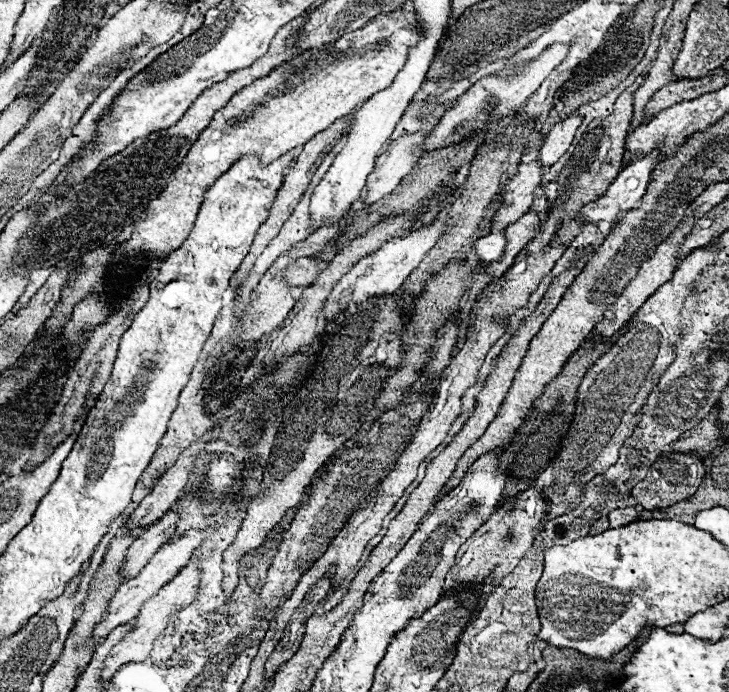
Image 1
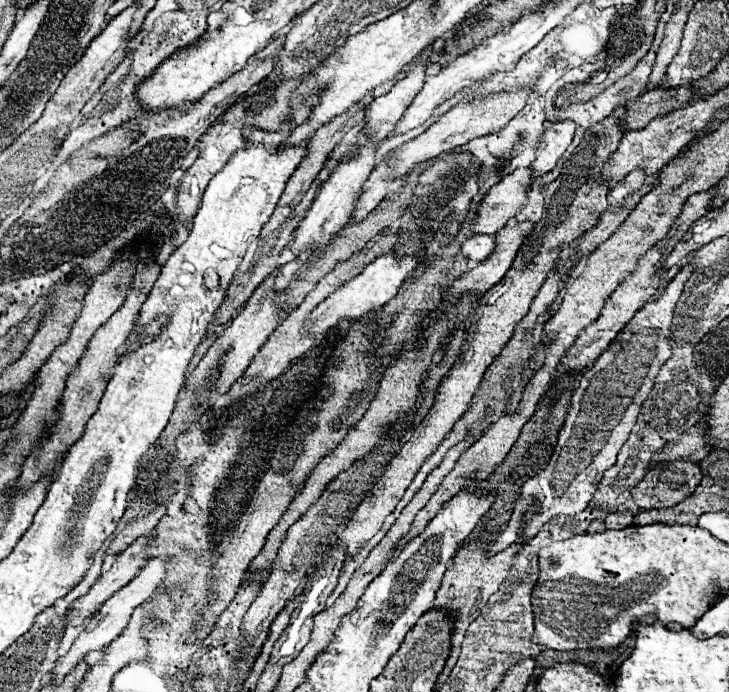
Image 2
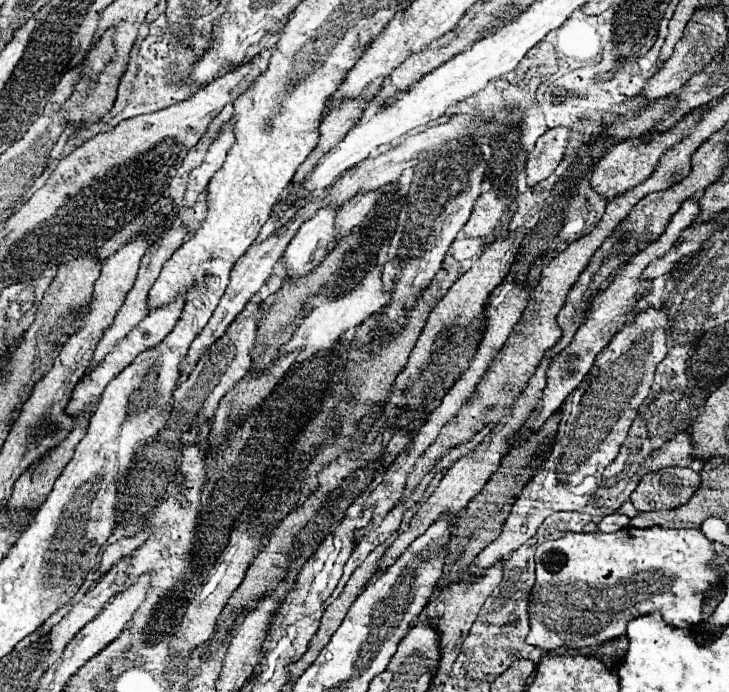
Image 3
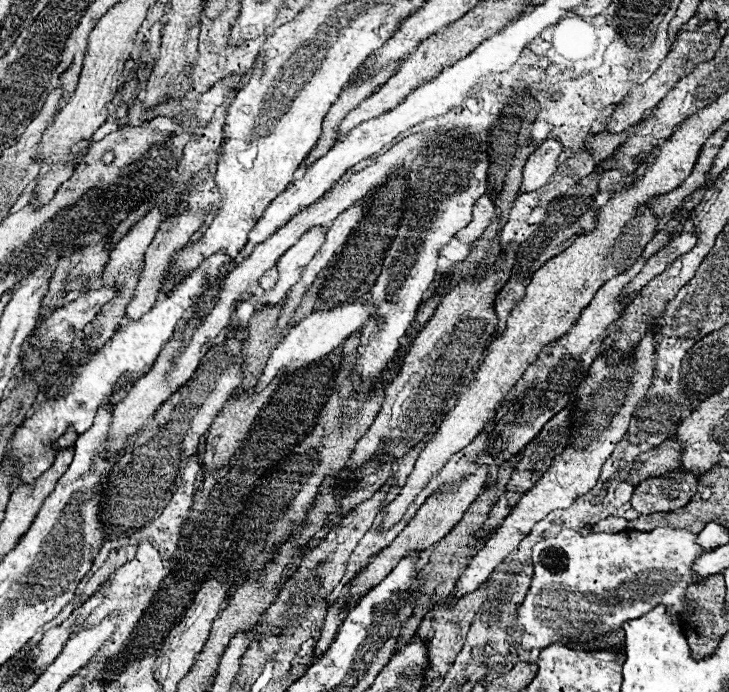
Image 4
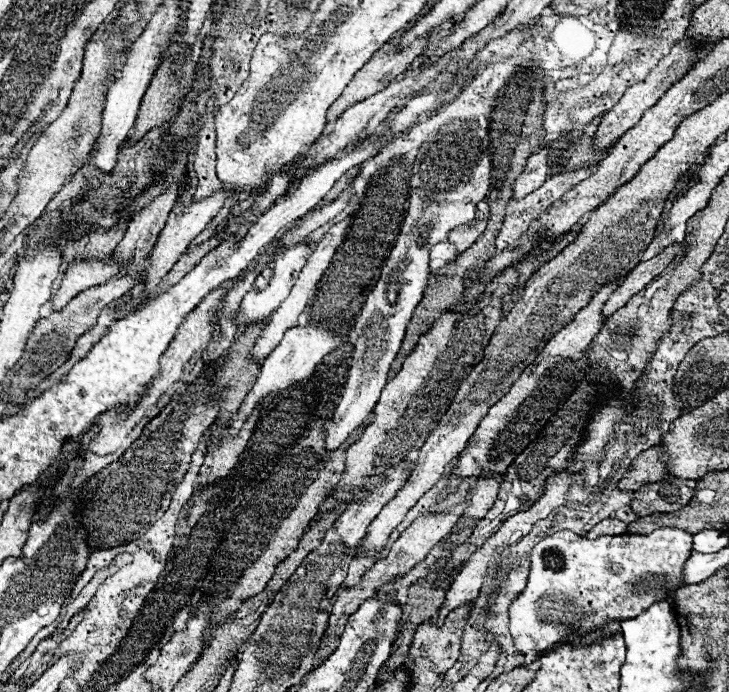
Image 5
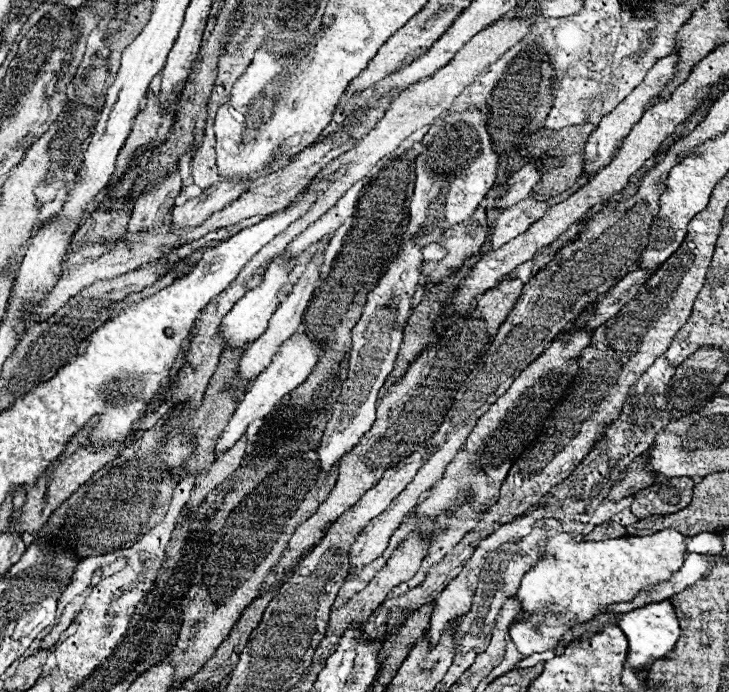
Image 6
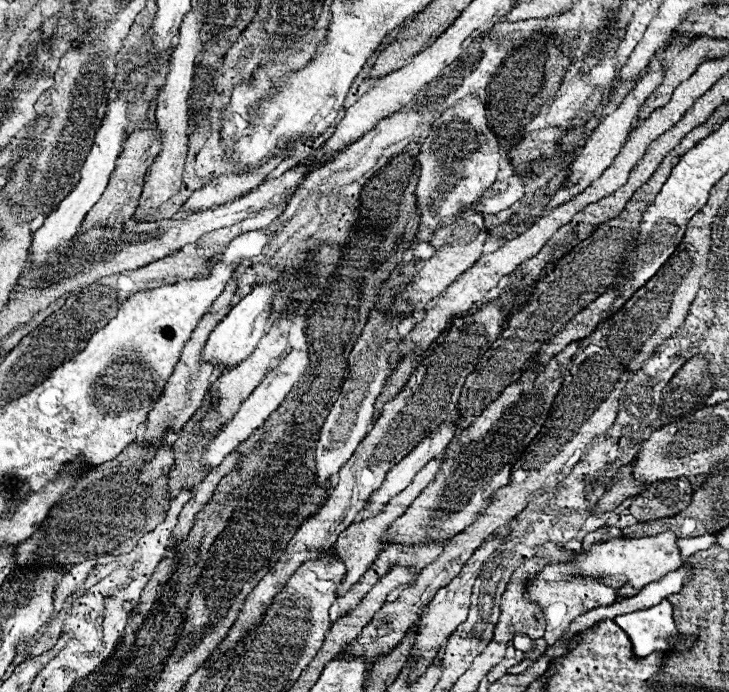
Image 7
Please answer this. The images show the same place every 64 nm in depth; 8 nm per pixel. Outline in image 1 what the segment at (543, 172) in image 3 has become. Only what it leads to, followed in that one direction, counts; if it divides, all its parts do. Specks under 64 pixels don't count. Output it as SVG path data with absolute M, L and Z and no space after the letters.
M574 114L568 116L566 120L562 120L560 124L556 124L550 130L550 134L546 136L544 146L540 148L538 160L544 166L552 166L554 162L558 162L558 158L562 154L566 154L566 150L570 148L572 140L574 140L574 134L580 128L580 124L582 124L582 116L574 116Z

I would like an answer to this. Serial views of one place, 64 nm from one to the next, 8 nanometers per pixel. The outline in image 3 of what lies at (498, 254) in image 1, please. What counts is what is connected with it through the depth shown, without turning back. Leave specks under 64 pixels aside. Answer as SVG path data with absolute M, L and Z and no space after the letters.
M460 238L460 240L452 242L448 254L452 254L460 262L478 260L484 248L486 248L486 240L484 238Z

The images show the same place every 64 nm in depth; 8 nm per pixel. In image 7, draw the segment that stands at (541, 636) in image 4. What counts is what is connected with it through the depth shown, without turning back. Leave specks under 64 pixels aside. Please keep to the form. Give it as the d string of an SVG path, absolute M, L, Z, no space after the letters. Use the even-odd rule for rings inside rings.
M662 532L646 538L612 538L608 542L594 544L590 550L580 552L564 548L564 552L570 552L570 556L574 556L574 560L548 564L526 582L526 596L542 608L546 618L546 644L556 644L578 616L590 612L592 608L608 606L618 600L618 590L602 584L602 578L624 574L626 582L634 590L640 590L650 582L658 582L668 572L678 570L682 566L682 556L676 542L678 536L674 532ZM521 633L516 634L516 636L512 638L514 648L522 652L532 652L532 650L534 650L533 642L533 639Z

